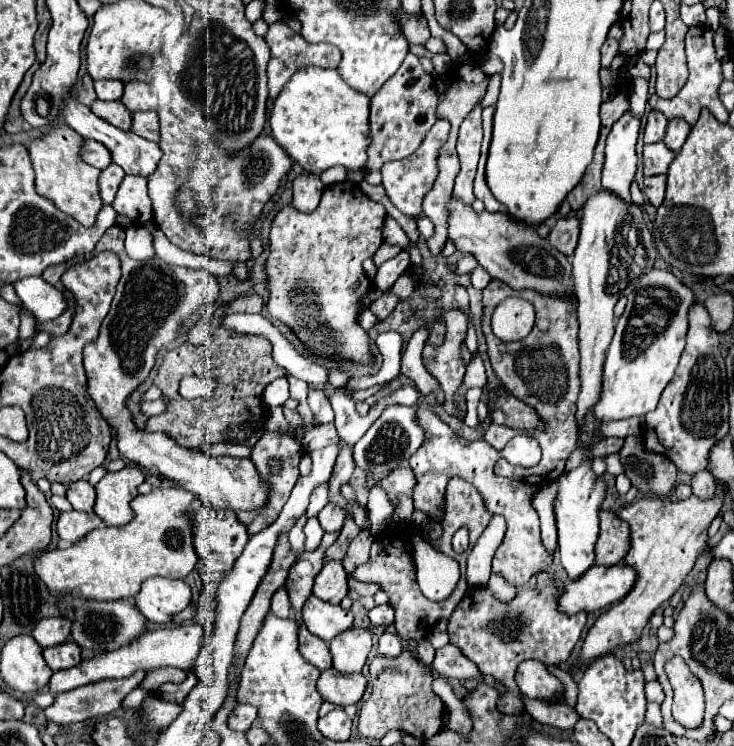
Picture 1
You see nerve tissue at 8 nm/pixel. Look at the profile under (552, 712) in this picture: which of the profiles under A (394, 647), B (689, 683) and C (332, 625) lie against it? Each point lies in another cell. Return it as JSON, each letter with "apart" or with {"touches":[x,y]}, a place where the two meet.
{"A":"apart","B":"apart","C":"apart"}

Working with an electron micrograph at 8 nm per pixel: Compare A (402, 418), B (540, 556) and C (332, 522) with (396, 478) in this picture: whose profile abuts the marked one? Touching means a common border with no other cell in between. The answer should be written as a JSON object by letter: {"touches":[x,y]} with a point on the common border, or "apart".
{"A":{"touches":[390,472]},"B":{"touches":[414,478]},"C":"apart"}

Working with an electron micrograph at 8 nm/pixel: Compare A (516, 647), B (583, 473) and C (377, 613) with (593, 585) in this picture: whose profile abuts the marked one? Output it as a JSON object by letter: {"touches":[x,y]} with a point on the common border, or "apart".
{"A":{"touches":[563,612]},"B":{"touches":[582,573]},"C":"apart"}

